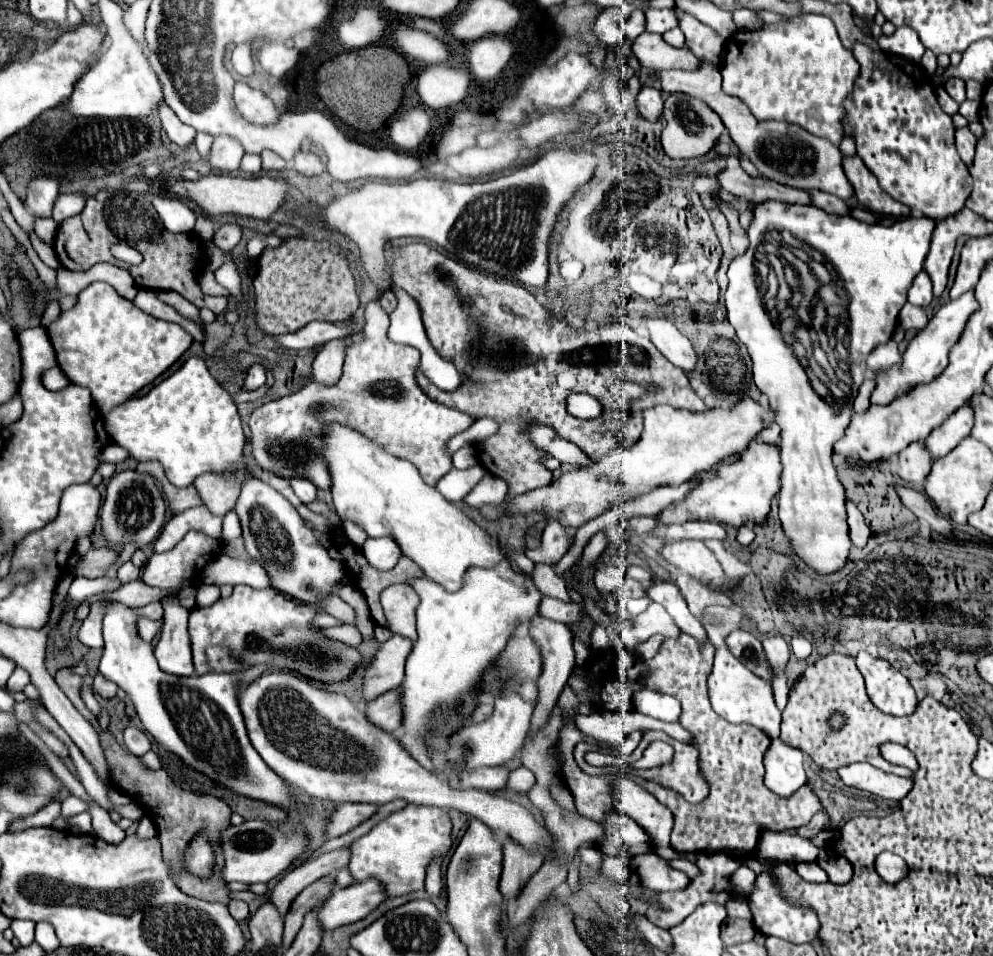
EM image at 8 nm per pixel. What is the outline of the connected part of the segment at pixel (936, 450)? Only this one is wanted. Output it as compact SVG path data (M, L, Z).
M964 404L942 426L934 428L932 434L924 440L928 454L934 460L946 456L960 444L960 440L964 440L970 434L970 430L972 430L972 408L970 404Z

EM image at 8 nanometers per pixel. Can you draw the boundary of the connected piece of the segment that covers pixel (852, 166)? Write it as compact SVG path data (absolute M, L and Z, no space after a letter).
M858 156L844 158L844 172L854 186L858 202L866 210L880 216L892 216L892 218L902 218L910 214L910 208L906 204L898 204L880 188L876 176L864 166L864 162Z

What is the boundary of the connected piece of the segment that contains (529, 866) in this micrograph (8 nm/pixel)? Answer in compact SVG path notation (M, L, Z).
M514 840L504 842L504 870L500 878L500 892L504 900L516 898L526 882L538 872L544 858L532 852L524 852L522 846L518 846Z

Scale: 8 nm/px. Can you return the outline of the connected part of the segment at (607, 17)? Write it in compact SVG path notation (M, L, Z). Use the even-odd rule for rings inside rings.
M628 4L602 10L592 26L596 38L600 42L604 42L606 46L618 46L622 42L622 36L624 36L620 24L628 18L630 12L632 12L632 6L628 6Z

